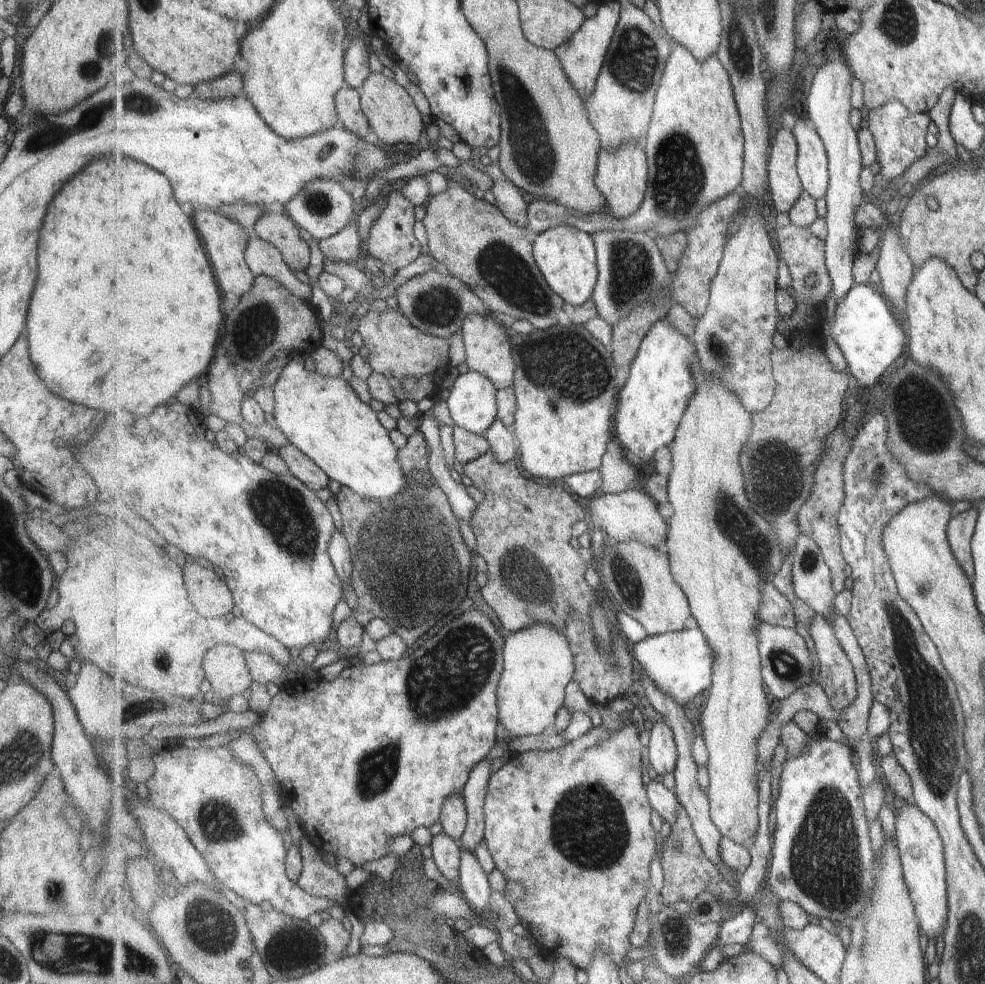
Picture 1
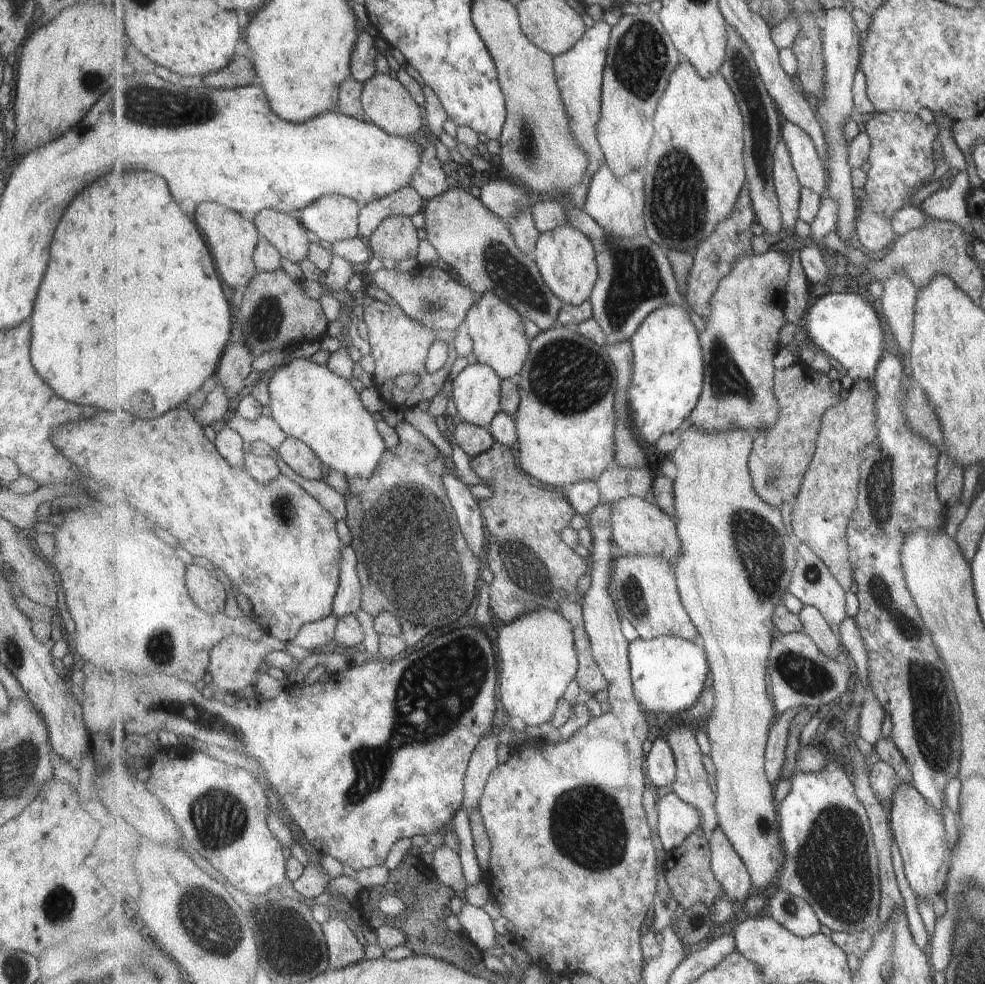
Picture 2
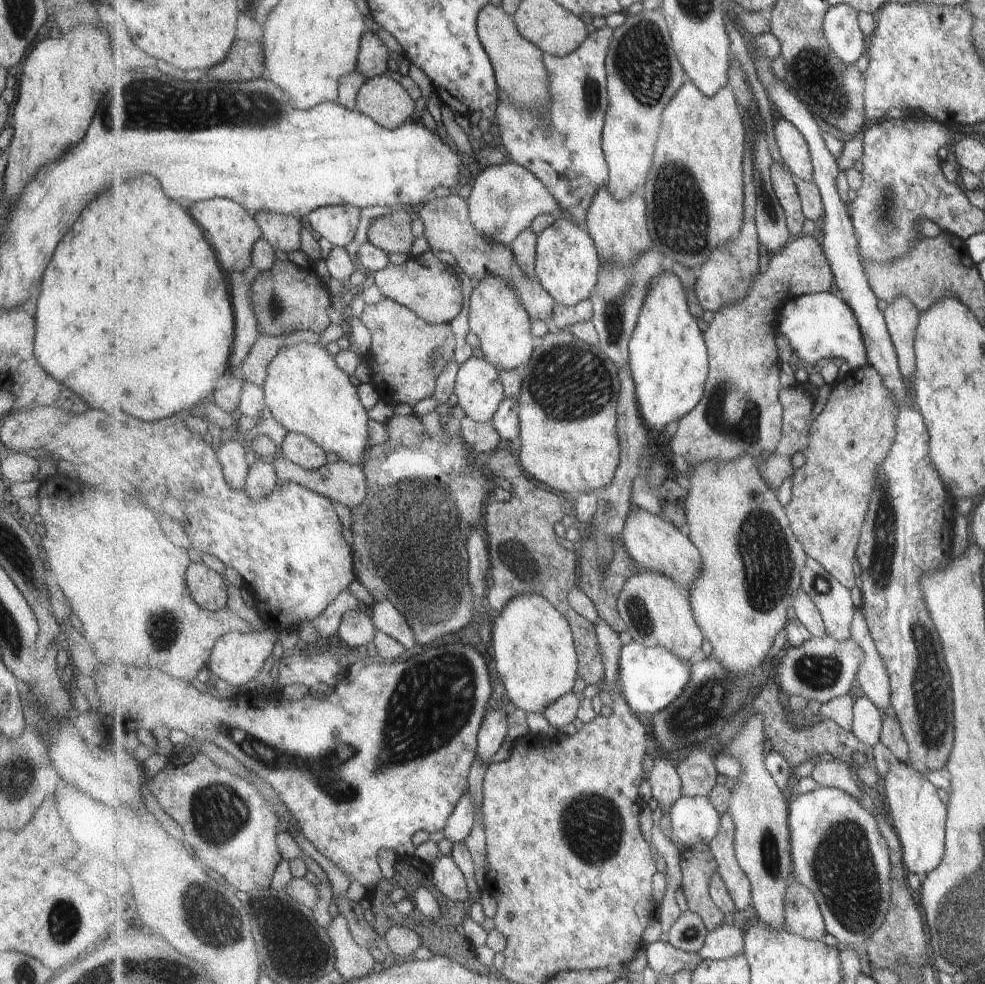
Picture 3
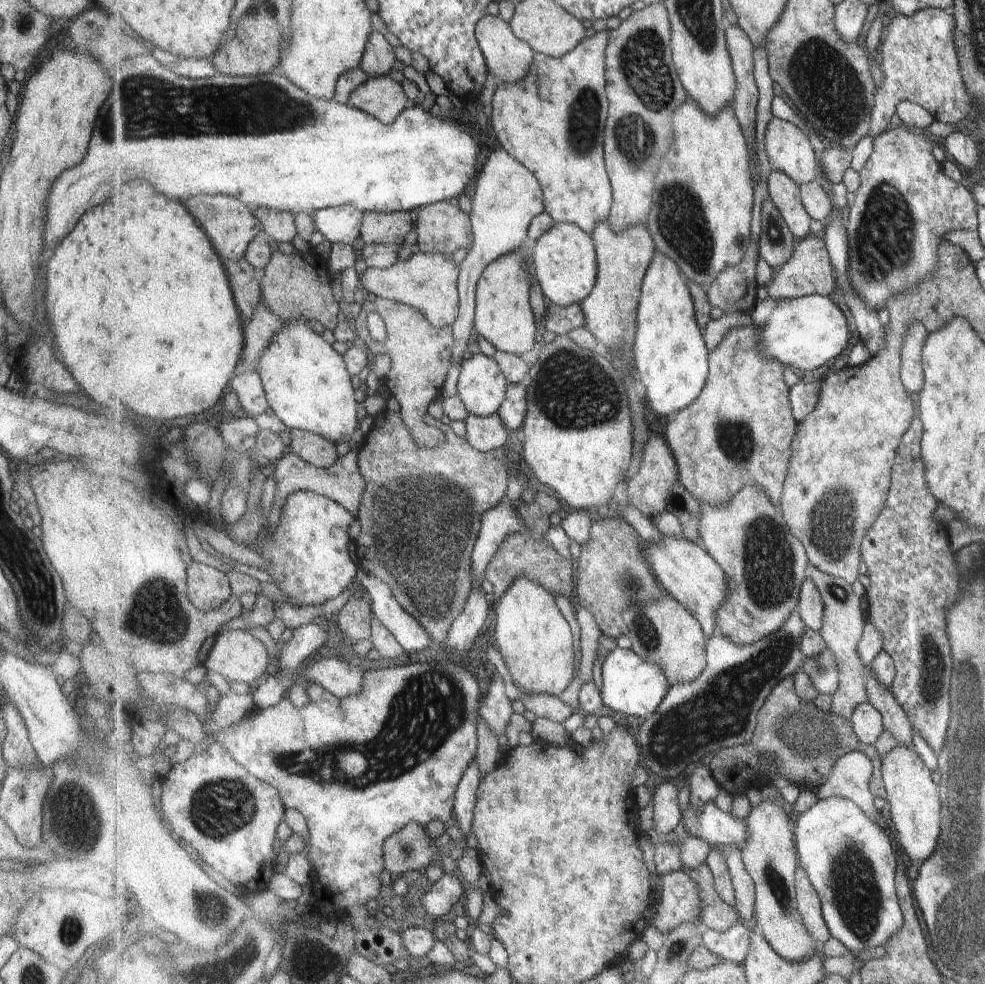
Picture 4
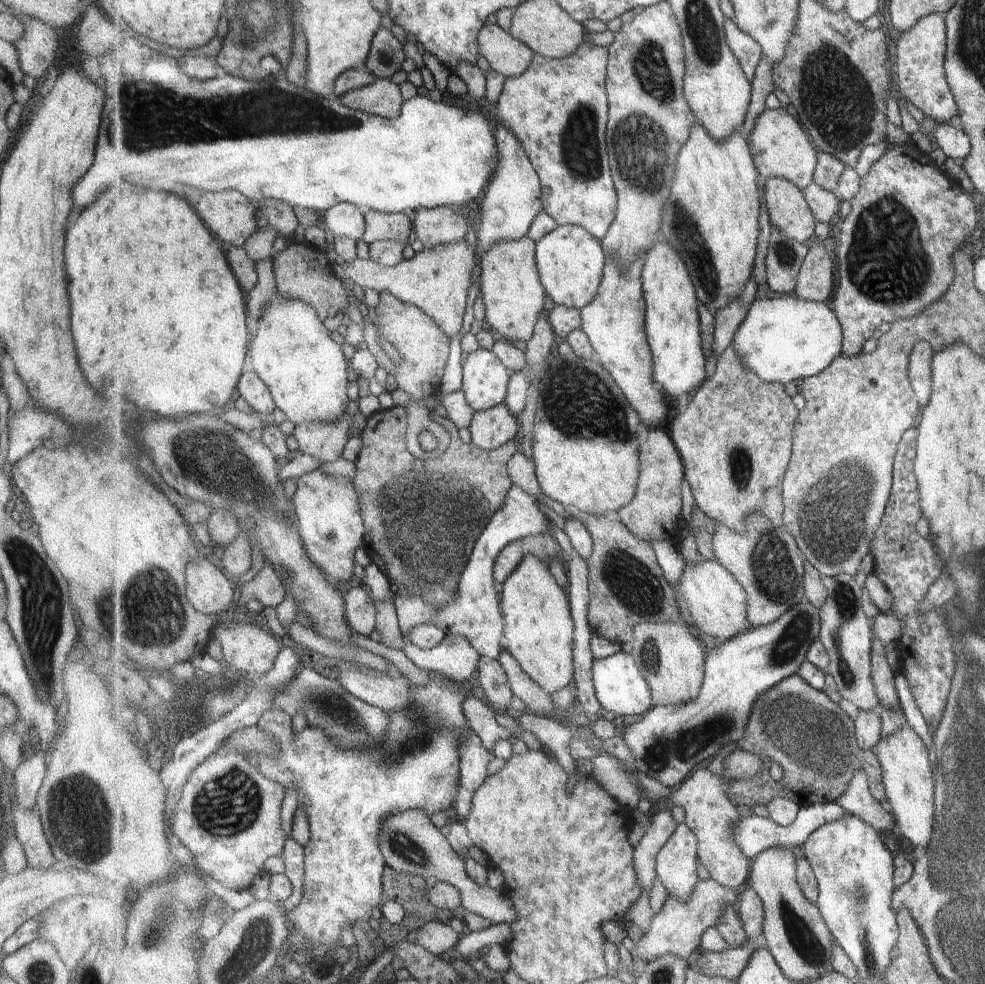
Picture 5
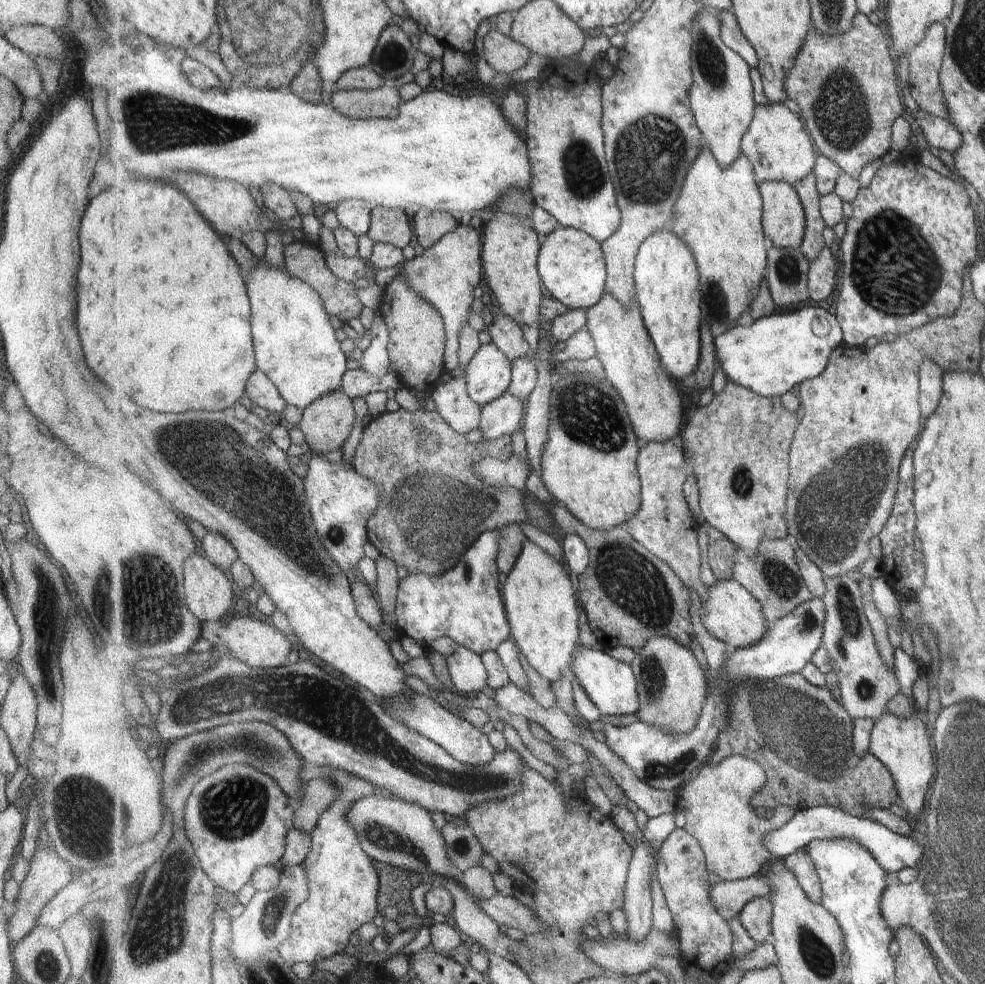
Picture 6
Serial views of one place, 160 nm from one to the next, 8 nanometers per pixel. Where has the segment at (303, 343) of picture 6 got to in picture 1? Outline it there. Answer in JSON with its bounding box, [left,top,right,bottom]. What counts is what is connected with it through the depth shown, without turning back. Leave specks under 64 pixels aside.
[272,356,407,500]

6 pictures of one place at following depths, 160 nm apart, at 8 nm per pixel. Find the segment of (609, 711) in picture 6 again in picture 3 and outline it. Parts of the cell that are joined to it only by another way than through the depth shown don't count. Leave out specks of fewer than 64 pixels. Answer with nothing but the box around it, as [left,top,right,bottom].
[619,642,691,715]

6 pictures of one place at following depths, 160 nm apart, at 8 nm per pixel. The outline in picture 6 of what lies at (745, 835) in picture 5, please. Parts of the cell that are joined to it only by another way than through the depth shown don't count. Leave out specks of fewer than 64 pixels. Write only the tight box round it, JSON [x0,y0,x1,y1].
[763,805,921,872]

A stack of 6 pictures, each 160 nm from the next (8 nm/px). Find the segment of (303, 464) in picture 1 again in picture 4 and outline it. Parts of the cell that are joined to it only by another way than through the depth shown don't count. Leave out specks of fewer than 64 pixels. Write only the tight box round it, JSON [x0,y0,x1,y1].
[289,429,339,468]

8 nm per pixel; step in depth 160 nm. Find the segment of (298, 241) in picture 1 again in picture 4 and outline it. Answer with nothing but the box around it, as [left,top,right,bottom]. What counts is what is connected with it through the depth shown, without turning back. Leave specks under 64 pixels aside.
[252,207,298,242]

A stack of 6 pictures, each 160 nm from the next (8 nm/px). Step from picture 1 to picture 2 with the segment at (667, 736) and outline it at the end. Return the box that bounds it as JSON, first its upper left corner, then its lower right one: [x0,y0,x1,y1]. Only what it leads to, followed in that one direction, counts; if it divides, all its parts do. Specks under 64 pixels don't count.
[646,737,677,789]

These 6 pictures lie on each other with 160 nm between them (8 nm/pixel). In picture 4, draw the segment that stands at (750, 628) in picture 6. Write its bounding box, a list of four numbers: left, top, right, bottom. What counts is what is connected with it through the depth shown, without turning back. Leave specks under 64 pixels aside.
[645,535,730,639]

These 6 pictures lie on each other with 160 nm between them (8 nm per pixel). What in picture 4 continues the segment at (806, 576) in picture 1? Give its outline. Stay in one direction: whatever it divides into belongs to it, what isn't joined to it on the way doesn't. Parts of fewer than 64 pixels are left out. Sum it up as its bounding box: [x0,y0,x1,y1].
[809,565,869,720]

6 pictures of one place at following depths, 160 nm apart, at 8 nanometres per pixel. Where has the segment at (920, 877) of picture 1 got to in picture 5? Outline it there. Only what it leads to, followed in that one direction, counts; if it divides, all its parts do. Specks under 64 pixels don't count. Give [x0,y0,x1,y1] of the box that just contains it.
[876,725,933,846]

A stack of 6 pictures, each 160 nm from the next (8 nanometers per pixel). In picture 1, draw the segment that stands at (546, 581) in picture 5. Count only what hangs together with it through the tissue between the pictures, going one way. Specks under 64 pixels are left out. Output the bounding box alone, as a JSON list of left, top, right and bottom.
[498,624,575,736]

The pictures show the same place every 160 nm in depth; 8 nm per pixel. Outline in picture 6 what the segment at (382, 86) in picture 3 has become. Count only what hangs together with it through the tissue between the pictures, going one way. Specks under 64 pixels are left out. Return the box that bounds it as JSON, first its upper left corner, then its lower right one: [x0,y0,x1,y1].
[332,83,402,119]

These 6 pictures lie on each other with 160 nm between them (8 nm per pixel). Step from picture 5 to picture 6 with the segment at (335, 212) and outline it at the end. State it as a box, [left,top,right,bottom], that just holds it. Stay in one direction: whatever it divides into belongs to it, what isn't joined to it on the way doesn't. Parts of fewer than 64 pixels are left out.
[335,199,373,235]

